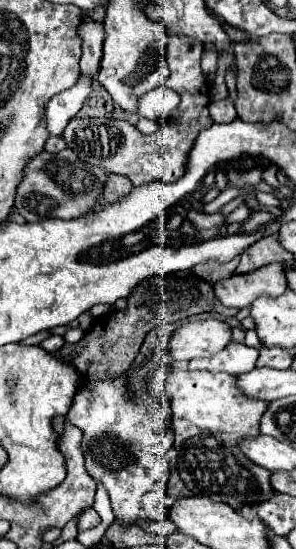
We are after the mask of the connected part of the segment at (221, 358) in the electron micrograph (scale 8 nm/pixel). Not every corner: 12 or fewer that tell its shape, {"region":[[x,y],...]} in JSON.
{"region":[[231,341],[213,357],[193,359],[189,369],[255,369],[259,349]]}

